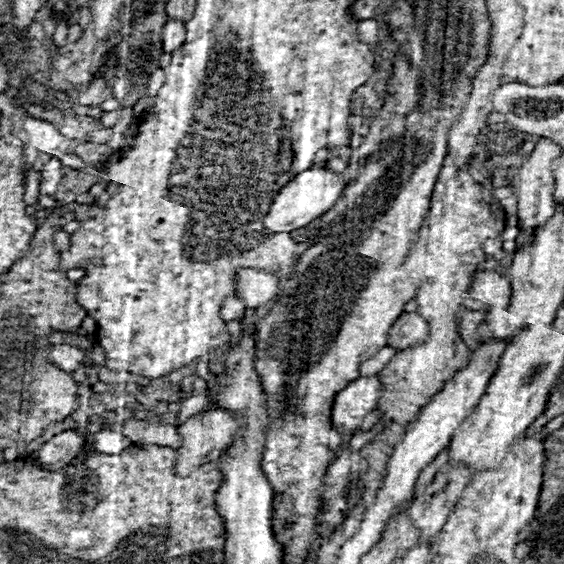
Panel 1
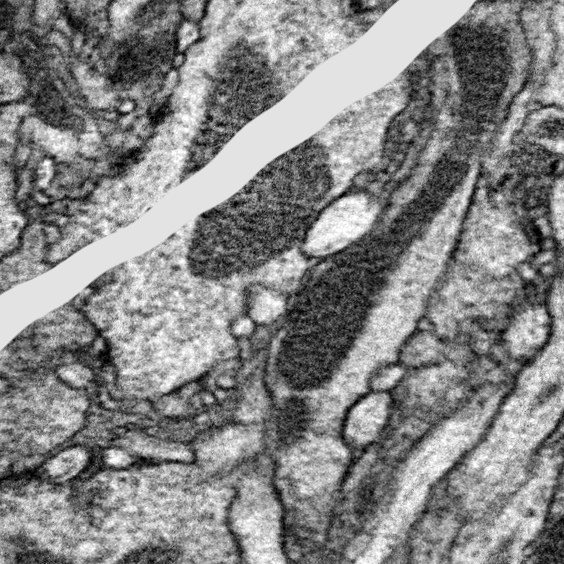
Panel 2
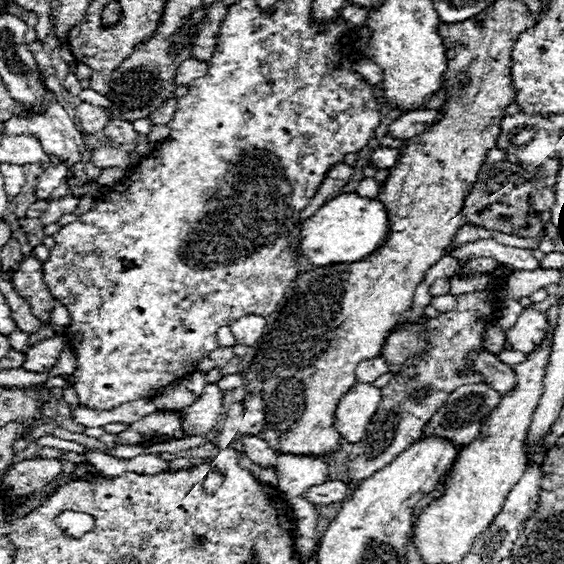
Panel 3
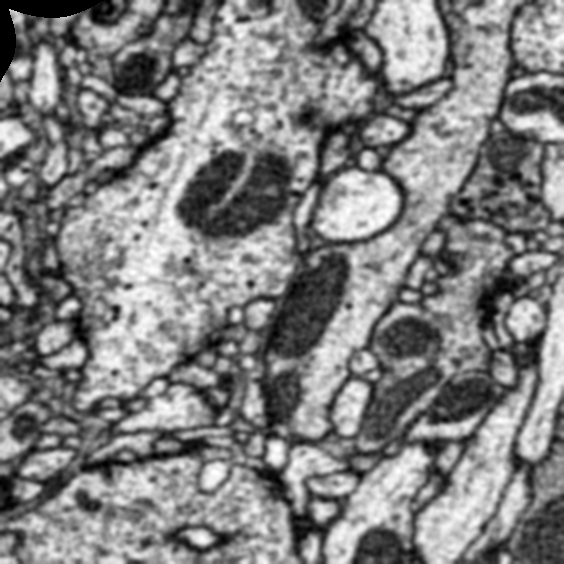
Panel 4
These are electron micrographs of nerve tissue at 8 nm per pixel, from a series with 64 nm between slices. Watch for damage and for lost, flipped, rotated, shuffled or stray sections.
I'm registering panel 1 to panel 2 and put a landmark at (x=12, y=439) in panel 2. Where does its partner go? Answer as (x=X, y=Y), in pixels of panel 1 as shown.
(x=2, y=424)

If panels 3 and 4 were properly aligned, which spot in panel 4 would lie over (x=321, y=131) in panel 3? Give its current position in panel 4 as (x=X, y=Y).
(x=325, y=107)

